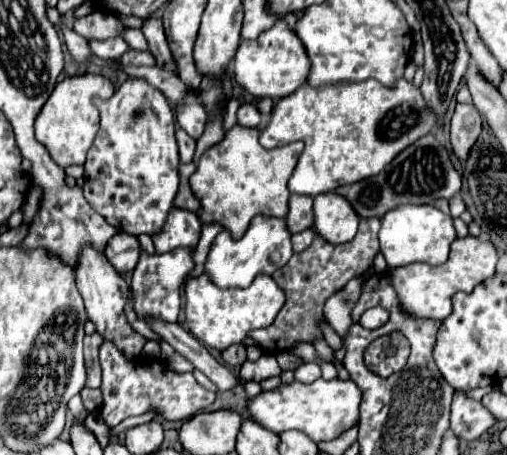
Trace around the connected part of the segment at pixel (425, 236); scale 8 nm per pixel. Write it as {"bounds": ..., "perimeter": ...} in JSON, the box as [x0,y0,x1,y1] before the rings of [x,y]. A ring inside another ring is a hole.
{"bounds":[379,204,457,268],"perimeter":[[[423,204],[423,206],[403,206],[393,208],[381,218],[381,230],[379,230],[379,244],[381,252],[389,264],[389,268],[407,266],[413,262],[427,262],[427,264],[443,264],[449,258],[449,246],[457,238],[453,218],[449,214],[443,214],[435,206]]]}

